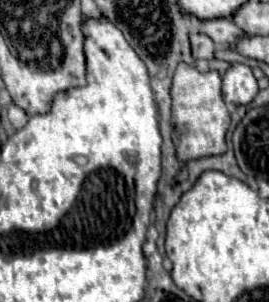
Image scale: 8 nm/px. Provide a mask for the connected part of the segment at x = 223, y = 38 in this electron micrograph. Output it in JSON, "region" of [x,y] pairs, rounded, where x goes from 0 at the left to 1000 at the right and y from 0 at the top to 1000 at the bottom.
{"region":[[[851,60],[740,66],[740,106],[770,113],[807,152],[859,152],[903,113]]]}

